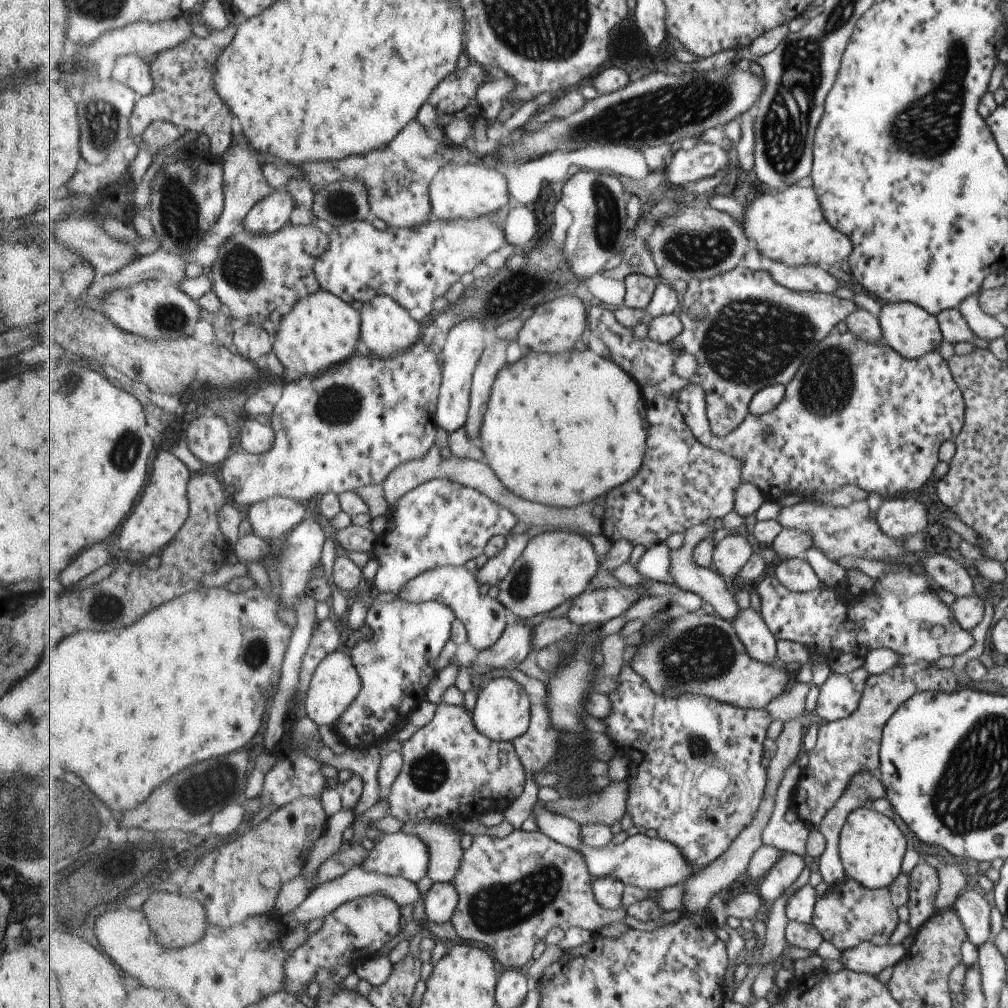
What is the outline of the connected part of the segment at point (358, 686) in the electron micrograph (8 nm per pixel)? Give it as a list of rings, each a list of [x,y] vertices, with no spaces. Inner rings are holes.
[[[340,651],[328,654],[317,667],[305,696],[306,712],[317,725],[335,726],[362,691],[362,676],[350,655]]]

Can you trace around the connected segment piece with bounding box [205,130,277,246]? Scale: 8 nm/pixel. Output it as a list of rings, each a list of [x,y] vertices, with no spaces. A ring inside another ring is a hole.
[[[243,130],[232,138],[230,147],[223,154],[224,211],[217,224],[208,233],[205,243],[218,246],[223,244],[235,232],[235,229],[241,228],[244,218],[260,200],[277,191],[275,187],[268,183],[264,175],[264,165],[259,158],[259,154],[260,152],[248,141]]]

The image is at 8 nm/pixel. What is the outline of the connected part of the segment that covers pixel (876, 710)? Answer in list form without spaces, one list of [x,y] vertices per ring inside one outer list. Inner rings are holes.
[[[905,662],[876,675],[868,675],[859,704],[846,718],[818,726],[816,743],[808,754],[808,762],[801,774],[790,808],[800,816],[808,830],[817,829],[823,815],[841,796],[849,779],[859,771],[877,773],[878,746],[887,719],[904,700],[921,691],[951,692],[957,689],[956,676],[951,669],[935,667],[934,662]]]

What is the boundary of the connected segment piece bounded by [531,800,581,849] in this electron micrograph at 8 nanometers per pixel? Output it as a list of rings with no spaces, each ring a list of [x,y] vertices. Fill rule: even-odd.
[[[538,800],[532,810],[531,819],[539,831],[550,836],[558,843],[573,847],[581,844],[581,826],[565,815],[556,813],[546,807],[546,802]]]

